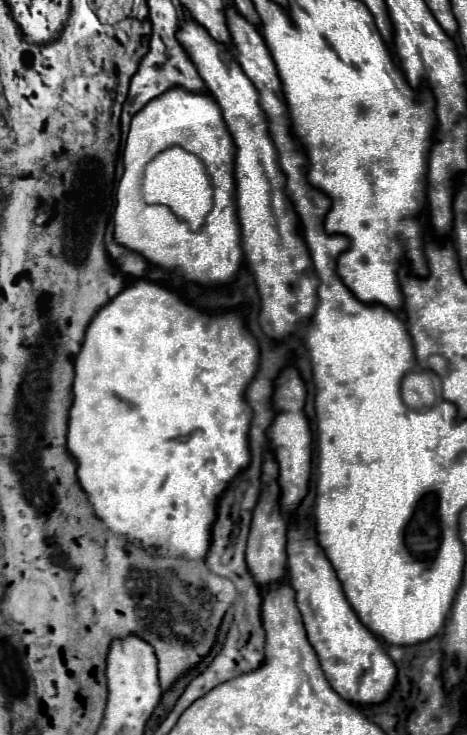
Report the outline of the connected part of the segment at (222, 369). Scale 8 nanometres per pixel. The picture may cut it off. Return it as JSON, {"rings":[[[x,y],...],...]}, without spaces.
{"rings":[[[136,280],[126,286],[118,296],[114,296],[106,306],[98,310],[92,318],[80,354],[76,356],[76,376],[74,376],[74,404],[70,408],[68,424],[68,450],[78,462],[78,480],[88,494],[94,512],[100,520],[116,534],[138,540],[142,546],[156,546],[156,554],[184,556],[190,560],[204,558],[210,546],[210,528],[216,518],[216,502],[226,490],[230,480],[250,464],[248,452],[248,430],[252,410],[244,400],[244,390],[256,374],[258,366],[258,346],[256,338],[246,330],[246,312],[222,312],[222,314],[202,314],[198,308],[188,306],[178,294],[162,288],[156,282]]]}

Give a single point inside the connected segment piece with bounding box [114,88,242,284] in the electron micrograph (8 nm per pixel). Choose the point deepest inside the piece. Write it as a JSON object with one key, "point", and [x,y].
{"point":[212,255]}

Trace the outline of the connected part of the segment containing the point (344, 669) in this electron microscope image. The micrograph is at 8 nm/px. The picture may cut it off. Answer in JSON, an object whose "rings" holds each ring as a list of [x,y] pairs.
{"rings":[[[296,526],[288,532],[288,582],[292,582],[292,588],[296,590],[296,604],[304,628],[332,688],[346,702],[360,708],[388,700],[388,694],[396,688],[396,666],[392,658],[388,658],[384,644],[358,620],[348,604],[342,584],[310,528]]]}

